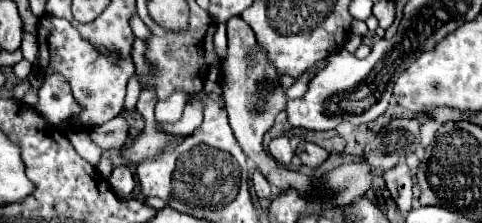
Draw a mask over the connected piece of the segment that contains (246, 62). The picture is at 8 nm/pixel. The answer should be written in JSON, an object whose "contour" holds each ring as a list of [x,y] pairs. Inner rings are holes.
{"contour":[[[242,18],[228,20],[228,54],[224,60],[222,88],[224,88],[230,126],[244,154],[258,166],[258,170],[268,178],[268,182],[278,190],[296,188],[302,194],[310,194],[316,186],[316,178],[304,176],[294,170],[284,170],[284,166],[278,164],[270,154],[266,154],[262,146],[264,134],[274,126],[276,116],[284,112],[284,102],[288,102],[288,98],[286,98],[286,88],[280,84],[278,70],[272,66],[272,62],[268,62],[266,50],[258,46],[254,32],[250,30],[250,26],[246,26]]]}

